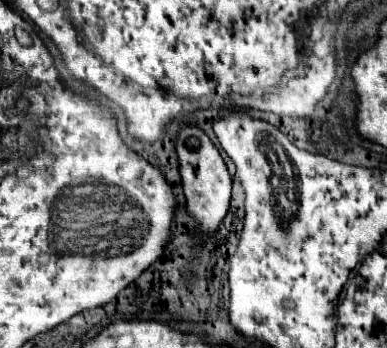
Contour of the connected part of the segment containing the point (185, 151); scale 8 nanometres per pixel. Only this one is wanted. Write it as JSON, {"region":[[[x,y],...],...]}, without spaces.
{"region":[[[183,124],[179,128],[177,140],[175,140],[175,152],[179,158],[179,174],[181,174],[181,186],[187,198],[187,210],[199,220],[199,234],[211,236],[229,210],[231,176],[227,172],[227,166],[219,150],[215,148],[215,144],[199,126]]]}

